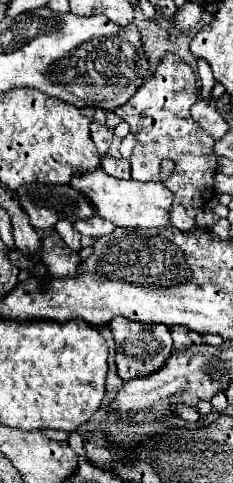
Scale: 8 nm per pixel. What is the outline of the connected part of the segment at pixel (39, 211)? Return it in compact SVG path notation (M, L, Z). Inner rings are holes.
M28 183L16 193L34 229L52 229L58 219L70 219L74 223L96 215L86 195L72 185Z

